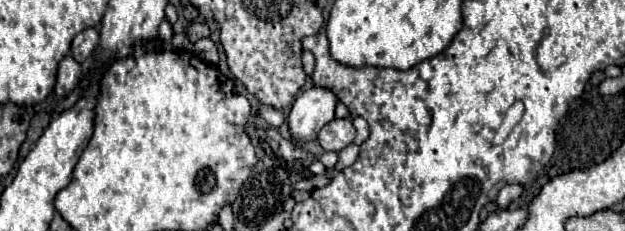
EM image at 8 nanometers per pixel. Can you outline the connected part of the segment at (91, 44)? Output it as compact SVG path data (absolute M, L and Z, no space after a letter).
M87 28L87 30L79 32L79 34L73 38L71 54L73 54L73 58L75 58L79 64L83 64L83 62L87 62L87 60L93 56L97 44L99 44L99 32L97 32L95 28Z

